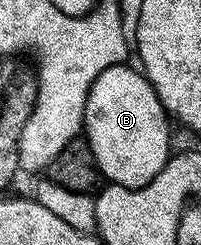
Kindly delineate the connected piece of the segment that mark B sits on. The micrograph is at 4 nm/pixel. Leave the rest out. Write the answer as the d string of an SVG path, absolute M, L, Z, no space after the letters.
M126 62L113 65L105 69L93 81L89 89L89 97L85 101L85 111L83 113L82 134L87 140L87 144L93 149L93 157L99 166L104 180L108 184L116 183L122 187L144 187L161 173L161 169L166 165L169 156L172 154L171 148L171 127L167 110L161 105L153 85L147 80L147 76L142 70L127 67Z

